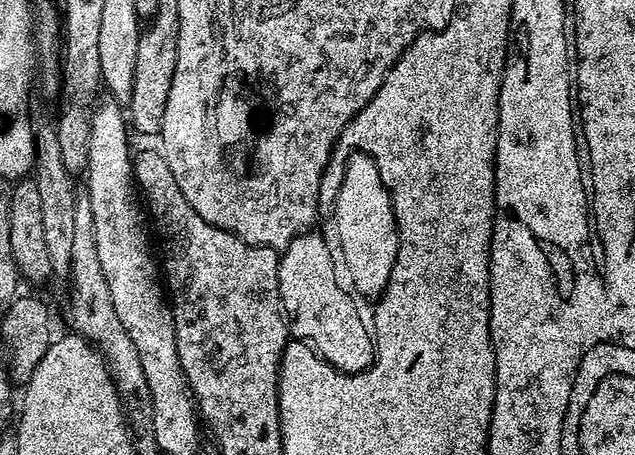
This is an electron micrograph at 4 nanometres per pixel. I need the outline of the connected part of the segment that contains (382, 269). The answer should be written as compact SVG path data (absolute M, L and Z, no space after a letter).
M356 151L350 152L348 157L341 186L337 189L337 202L333 205L333 221L337 224L336 248L344 272L346 269L353 280L352 288L357 288L365 297L376 299L387 287L397 258L397 220L393 214L389 188L383 183L379 167L372 157Z

